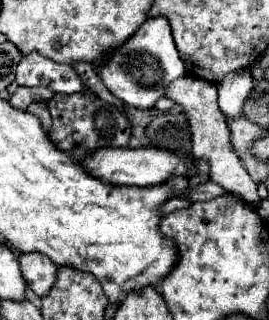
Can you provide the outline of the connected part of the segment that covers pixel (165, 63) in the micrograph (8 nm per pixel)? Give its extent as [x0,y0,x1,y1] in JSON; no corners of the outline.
[96,16,184,108]

